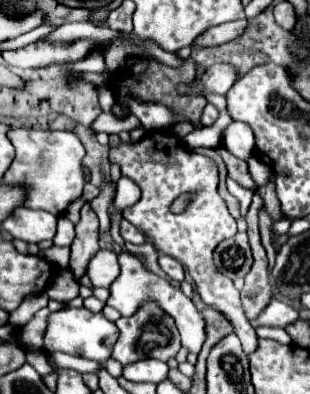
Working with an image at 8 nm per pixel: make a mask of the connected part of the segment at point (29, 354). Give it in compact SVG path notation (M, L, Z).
M26 351L26 361L31 364L42 377L44 377L48 372L52 373L53 368L49 365L47 356L40 353L43 352Z

